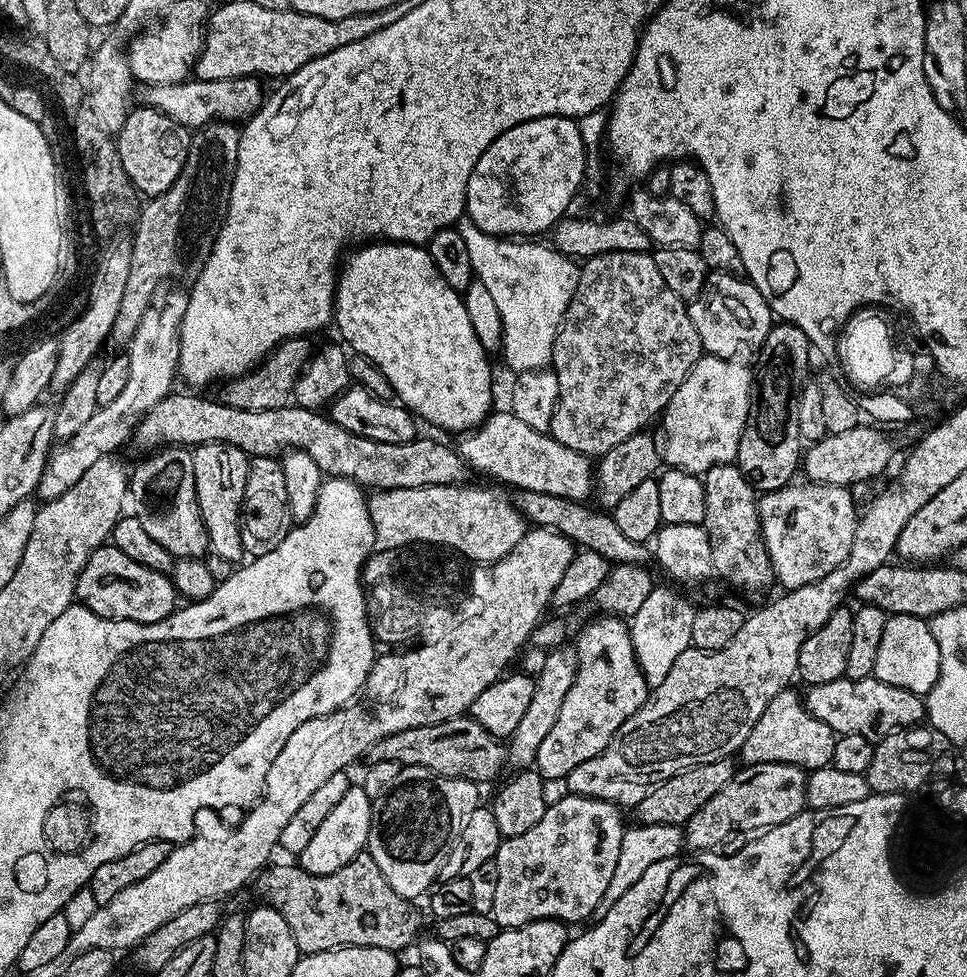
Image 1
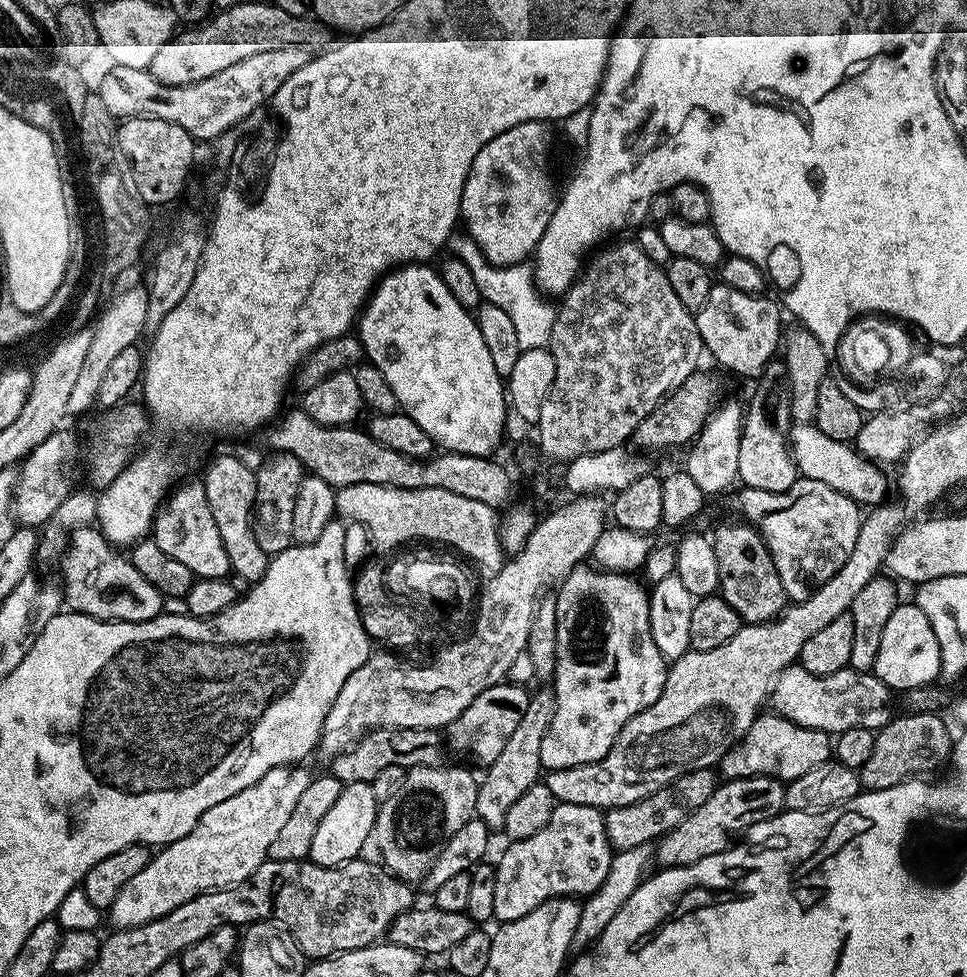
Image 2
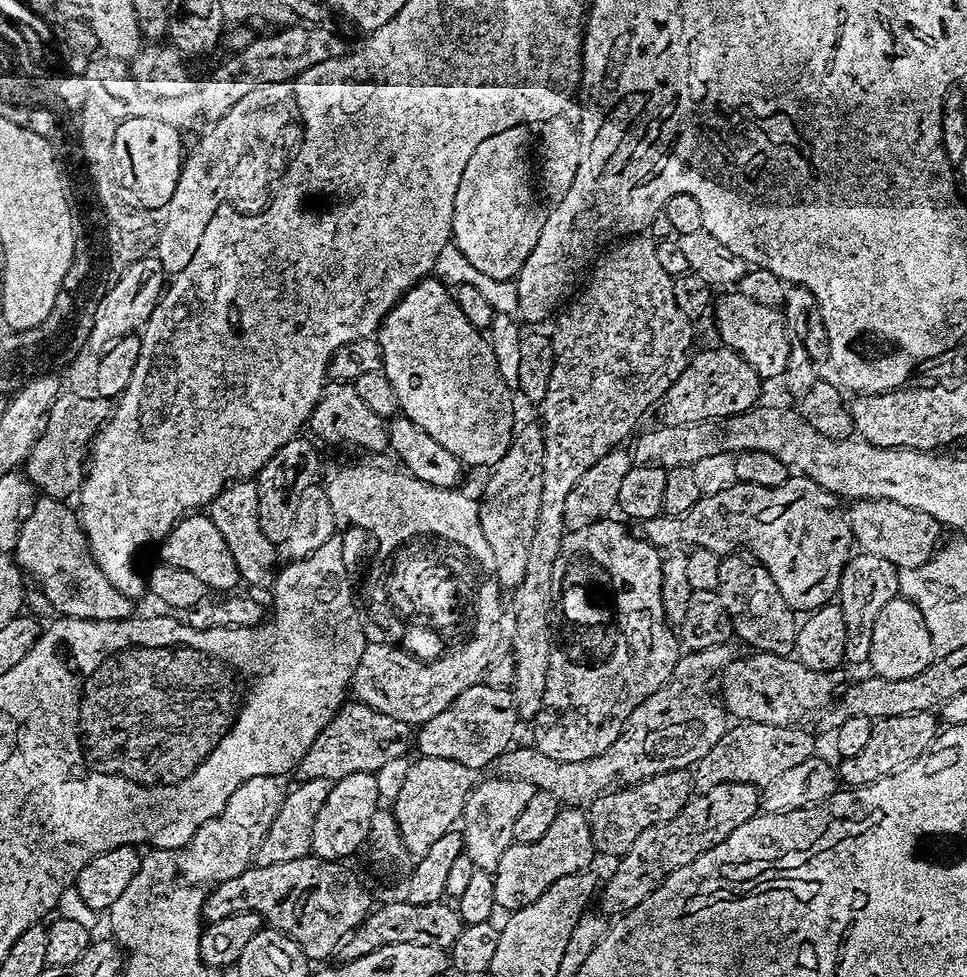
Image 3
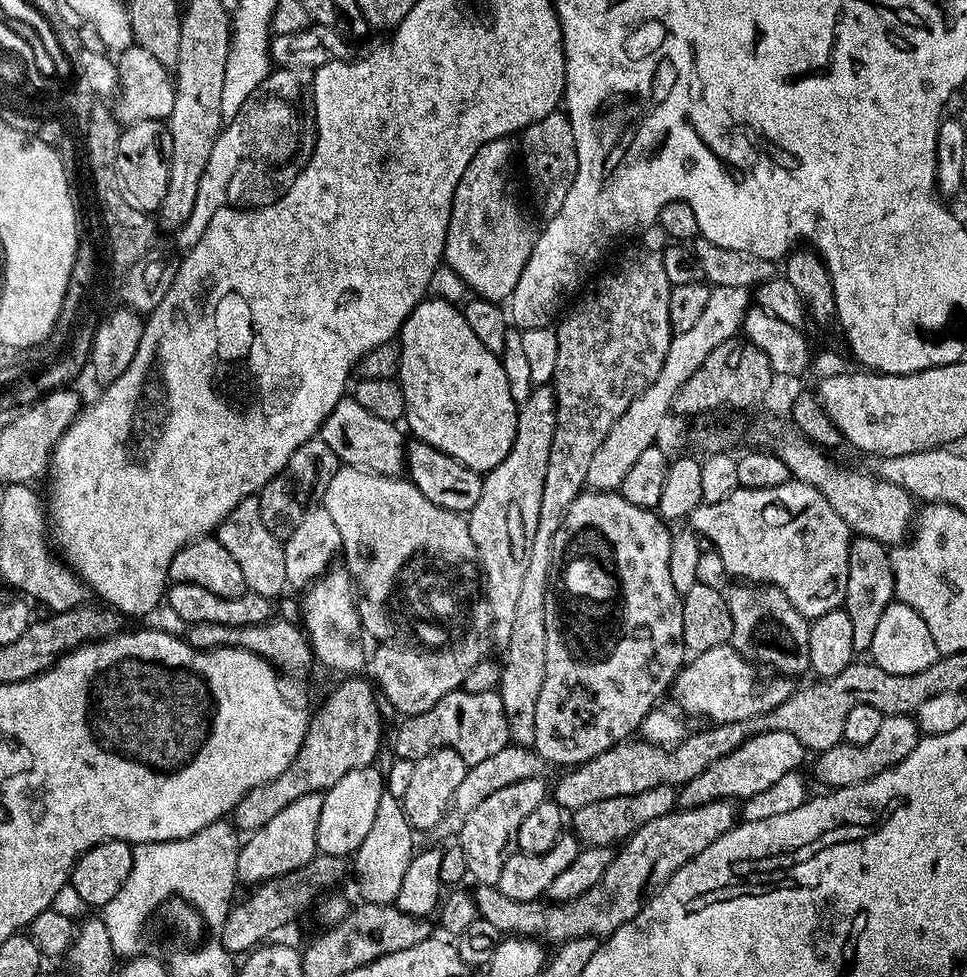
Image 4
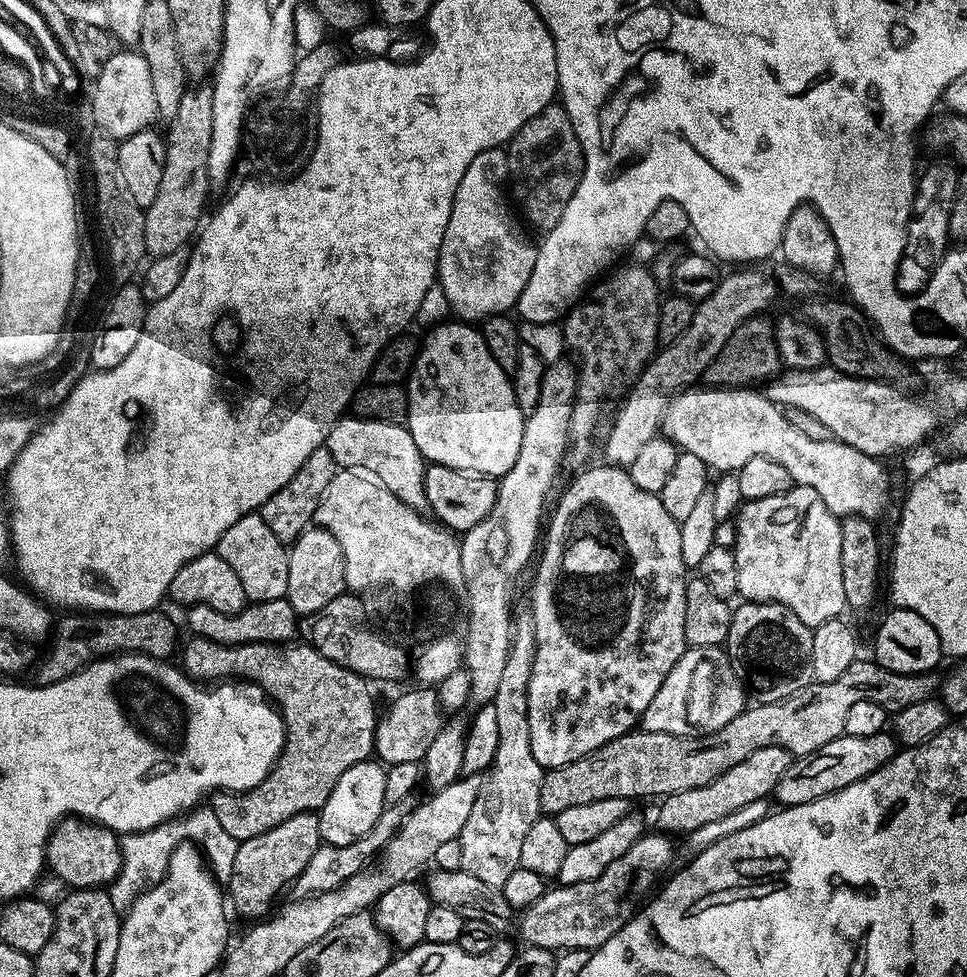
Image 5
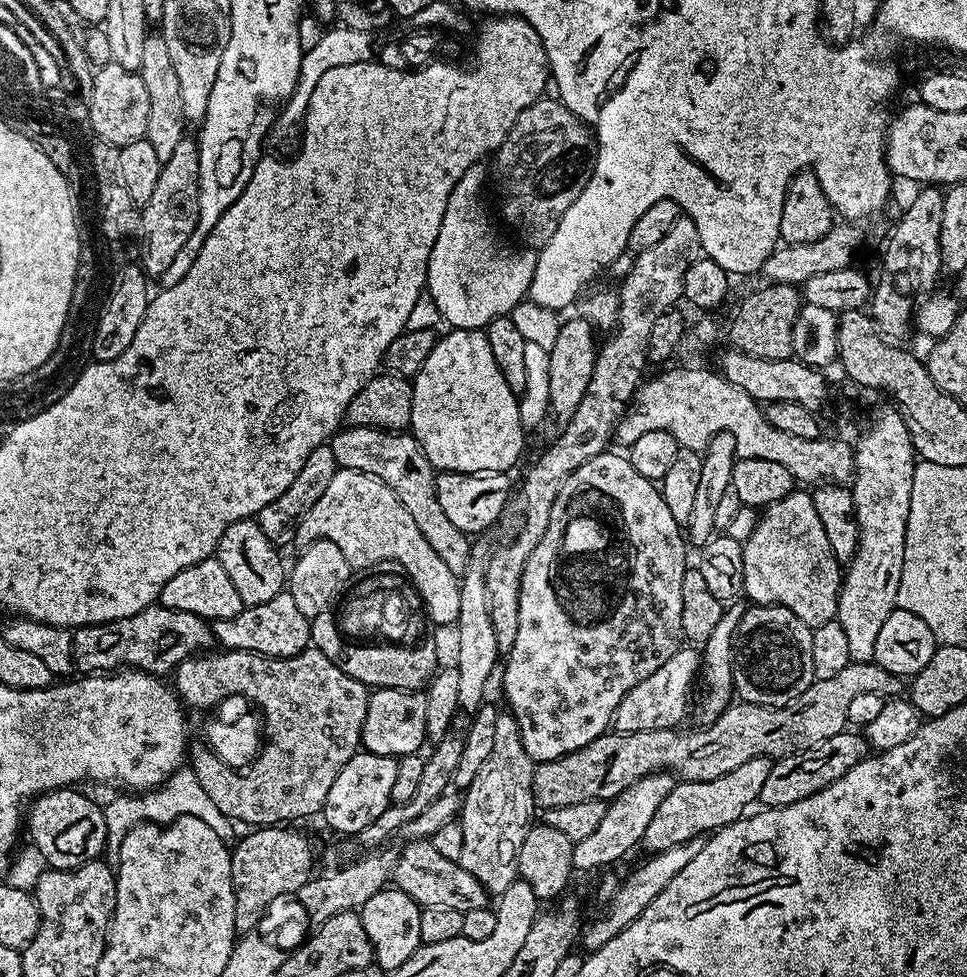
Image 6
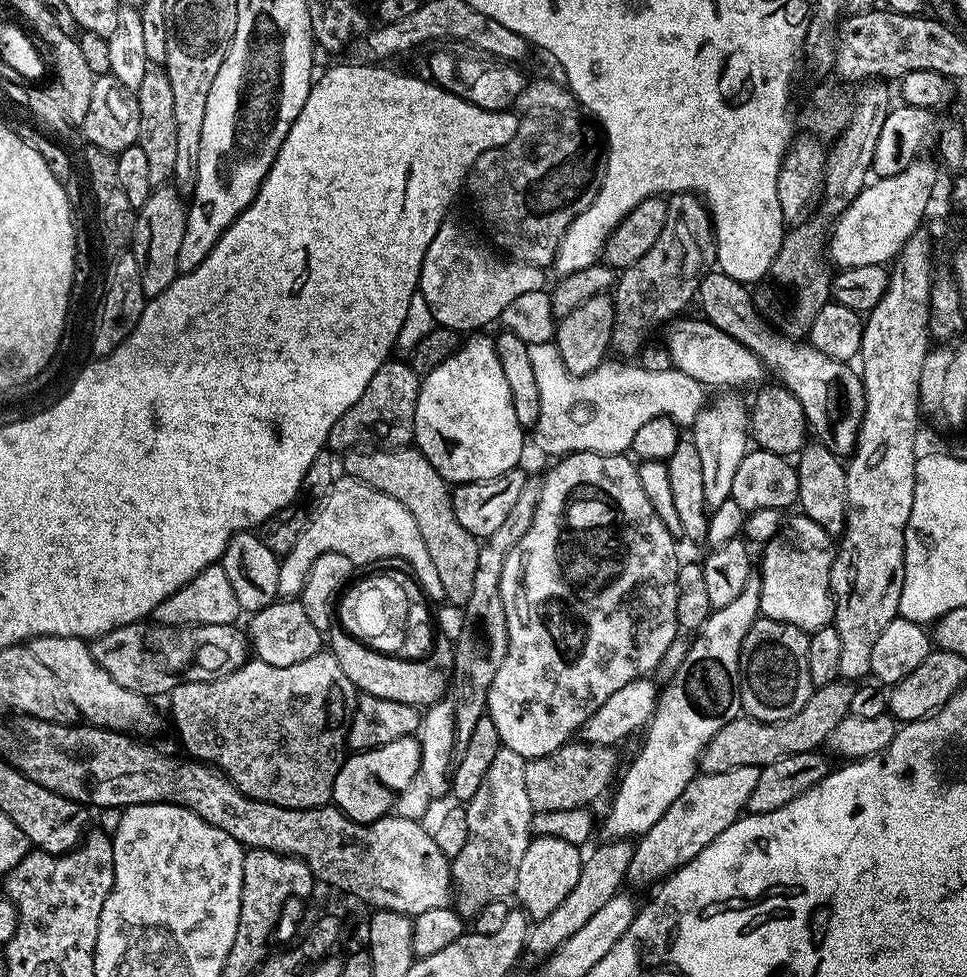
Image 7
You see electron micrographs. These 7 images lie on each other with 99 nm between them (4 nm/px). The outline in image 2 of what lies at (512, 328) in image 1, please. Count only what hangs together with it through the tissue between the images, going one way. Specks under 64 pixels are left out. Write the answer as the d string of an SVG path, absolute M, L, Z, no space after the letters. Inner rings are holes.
M464 230L452 232L446 248L451 255L462 258L462 262L466 262L470 274L474 274L474 282L478 282L481 297L487 303L502 306L502 310L506 310L508 317L514 321L514 330L518 334L518 346L521 350L549 347L556 321L557 305L537 288L531 263L492 264L482 254L478 242L474 242L474 238Z

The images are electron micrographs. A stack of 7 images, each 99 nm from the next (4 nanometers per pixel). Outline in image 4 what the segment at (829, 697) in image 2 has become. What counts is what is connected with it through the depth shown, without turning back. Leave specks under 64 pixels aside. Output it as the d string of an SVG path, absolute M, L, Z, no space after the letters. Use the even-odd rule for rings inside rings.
M731 643L714 646L714 650L697 652L680 669L670 689L680 703L681 713L689 712L692 716L701 716L713 725L742 722L782 706L794 690L789 677L779 674L759 676L757 665L747 661L733 650Z

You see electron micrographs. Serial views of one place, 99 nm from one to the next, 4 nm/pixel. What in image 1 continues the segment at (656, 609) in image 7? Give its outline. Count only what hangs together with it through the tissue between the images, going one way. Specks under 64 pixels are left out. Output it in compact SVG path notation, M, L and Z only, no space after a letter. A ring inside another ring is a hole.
M617 615L597 617L576 636L576 677L565 690L560 709L551 717L554 727L538 746L534 768L548 782L563 781L574 766L594 758L650 695L650 686L634 654L631 627Z

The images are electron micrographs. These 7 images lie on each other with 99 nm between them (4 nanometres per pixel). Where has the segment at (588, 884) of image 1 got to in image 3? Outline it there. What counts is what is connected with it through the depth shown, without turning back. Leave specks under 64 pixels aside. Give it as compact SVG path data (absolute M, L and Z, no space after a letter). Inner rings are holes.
M580 806L561 807L558 818L550 825L550 830L538 838L538 842L525 844L513 843L506 854L498 862L494 873L496 881L497 909L511 914L520 908L530 906L546 890L546 886L554 886L558 878L566 878L566 874L585 871L597 855L594 842L590 838L590 822L587 811Z

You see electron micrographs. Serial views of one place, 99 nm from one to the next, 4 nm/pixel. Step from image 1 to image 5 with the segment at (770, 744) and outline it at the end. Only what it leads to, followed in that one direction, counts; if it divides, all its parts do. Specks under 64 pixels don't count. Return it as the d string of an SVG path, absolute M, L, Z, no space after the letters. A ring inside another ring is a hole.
M766 746L754 750L750 758L738 762L738 766L730 766L726 774L714 778L706 786L694 786L694 790L682 790L659 801L660 809L656 812L655 827L665 834L687 834L698 830L698 826L706 826L706 822L714 822L718 818L726 818L726 814L734 814L742 806L758 800L768 800L775 793L778 778L786 774L786 766L790 754L785 748Z

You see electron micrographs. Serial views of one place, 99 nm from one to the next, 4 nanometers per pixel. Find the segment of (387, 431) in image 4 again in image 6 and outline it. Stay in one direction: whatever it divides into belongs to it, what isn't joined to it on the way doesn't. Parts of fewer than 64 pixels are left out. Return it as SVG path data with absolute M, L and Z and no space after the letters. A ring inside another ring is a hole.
M344 426L331 437L330 443L337 468L358 470L386 482L390 490L394 490L398 502L410 510L410 518L418 522L418 530L422 530L422 538L430 542L434 554L438 554L452 572L463 574L468 571L473 563L469 533L458 530L458 526L446 518L436 493L437 469L426 458L415 436L404 432L383 432L377 428Z

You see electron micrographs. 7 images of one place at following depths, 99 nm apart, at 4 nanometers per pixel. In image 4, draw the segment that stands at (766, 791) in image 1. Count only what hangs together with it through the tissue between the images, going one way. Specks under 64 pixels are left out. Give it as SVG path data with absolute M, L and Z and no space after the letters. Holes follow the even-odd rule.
M715 800L697 808L680 808L670 814L662 814L662 818L646 822L642 830L625 840L613 855L610 866L606 866L606 874L602 874L602 878L598 878L598 882L578 898L544 903L540 900L515 900L506 898L506 894L493 885L481 884L475 889L476 896L474 892L476 911L483 920L498 926L501 934L508 938L539 938L549 945L552 943L552 946L587 936L607 938L633 920L650 894L655 894L677 870L686 866L686 862L702 854L710 842L722 838L722 834L730 831L737 820L738 808L731 800Z

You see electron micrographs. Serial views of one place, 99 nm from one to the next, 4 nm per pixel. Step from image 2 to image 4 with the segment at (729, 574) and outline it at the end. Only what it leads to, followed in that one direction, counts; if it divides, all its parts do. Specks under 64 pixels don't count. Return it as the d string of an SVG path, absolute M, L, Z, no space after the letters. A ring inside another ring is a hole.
M740 582L735 586L729 587L726 592L730 606L730 618L732 619L730 643L733 650L738 655L743 656L745 660L757 666L765 664L768 667L765 669L782 676L797 678L796 676L802 675L803 672L807 673L809 671L808 663L810 662L809 621L793 606L790 598L786 598L786 594L782 594L782 590L778 590L772 584Z

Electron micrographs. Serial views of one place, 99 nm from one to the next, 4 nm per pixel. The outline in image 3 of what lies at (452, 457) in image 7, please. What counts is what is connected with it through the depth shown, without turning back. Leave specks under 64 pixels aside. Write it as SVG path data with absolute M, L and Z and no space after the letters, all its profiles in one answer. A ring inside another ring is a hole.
M435 278L419 280L386 314L386 318L378 329L378 339L384 351L382 371L386 374L386 378L390 378L390 386L394 386L394 394L398 394L400 412L406 418L410 418L410 422L414 422L419 428L426 430L426 434L430 434L430 438L434 438L434 442L446 446L446 450L450 450L450 454L454 454L454 458L458 458L461 464L465 466L473 464L476 468L486 467L485 469L497 464L502 458L502 454L506 454L506 450L512 444L514 435L512 396L514 396L514 392L513 389L506 386L506 382L502 382L502 374L498 374L498 362L494 362L494 350L488 344L487 335L481 329L470 326L470 321L462 315L462 310L458 310L455 295Z

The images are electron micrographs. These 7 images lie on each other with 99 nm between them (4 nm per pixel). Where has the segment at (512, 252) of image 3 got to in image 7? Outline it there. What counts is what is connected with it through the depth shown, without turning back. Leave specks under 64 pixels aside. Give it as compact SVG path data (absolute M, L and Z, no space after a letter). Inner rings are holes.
M445 222L438 234L434 234L434 242L430 242L422 262L418 292L426 298L433 321L439 327L451 328L460 334L487 329L484 327L491 320L499 321L503 317L506 306L510 306L518 294L538 292L545 287L543 267L513 258L503 260L504 256L496 252L480 248L479 238L460 224Z

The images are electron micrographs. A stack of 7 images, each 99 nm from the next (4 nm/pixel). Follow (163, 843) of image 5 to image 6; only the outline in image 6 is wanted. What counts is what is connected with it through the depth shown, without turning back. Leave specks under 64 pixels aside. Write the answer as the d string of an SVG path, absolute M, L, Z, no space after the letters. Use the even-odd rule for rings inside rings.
M191 766L177 768L164 785L147 794L128 794L125 800L112 800L109 804L105 803L103 809L109 837L116 842L123 840L124 835L141 822L155 822L163 826L172 823L180 816L202 818L202 822L209 824L218 834L218 838L226 842L231 841L232 828L234 828L233 821L229 820L226 814L222 814L222 810L214 806L210 794L202 790L202 782L198 782Z

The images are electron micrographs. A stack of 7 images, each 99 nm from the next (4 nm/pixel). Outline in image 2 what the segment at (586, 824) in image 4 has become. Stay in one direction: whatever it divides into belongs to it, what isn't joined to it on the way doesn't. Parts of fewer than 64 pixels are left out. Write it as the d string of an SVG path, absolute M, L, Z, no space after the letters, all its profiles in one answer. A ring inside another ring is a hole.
M696 768L693 772L683 772L665 788L654 790L654 794L638 802L630 802L630 806L607 809L604 812L606 836L616 852L634 850L634 846L659 841L661 836L674 830L678 822L682 822L691 812L698 810L698 806L702 806L702 802L706 802L706 798L714 794L716 787L718 787L718 776L712 768Z

